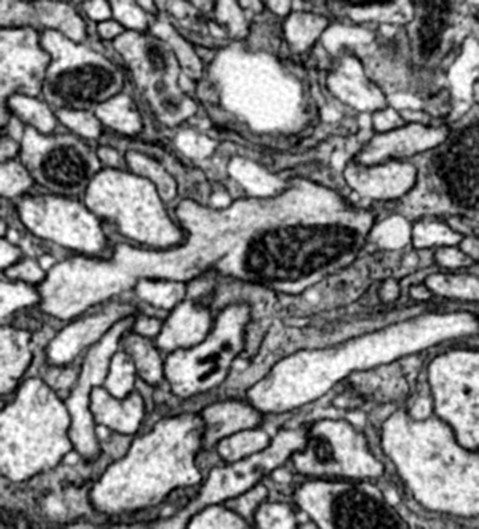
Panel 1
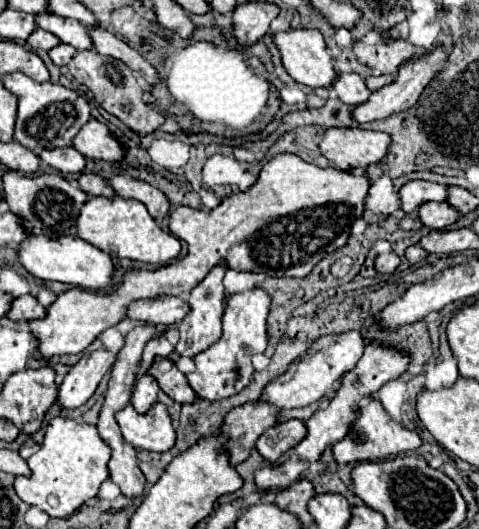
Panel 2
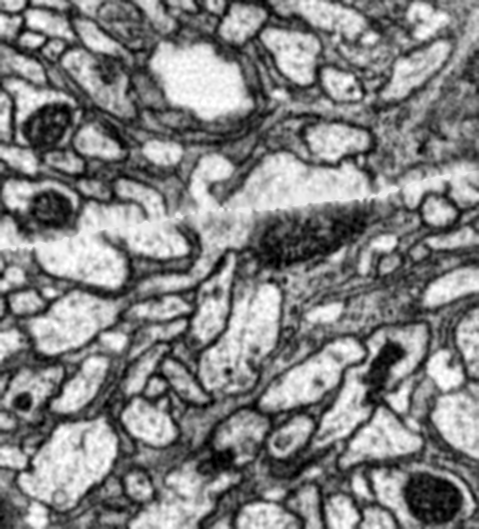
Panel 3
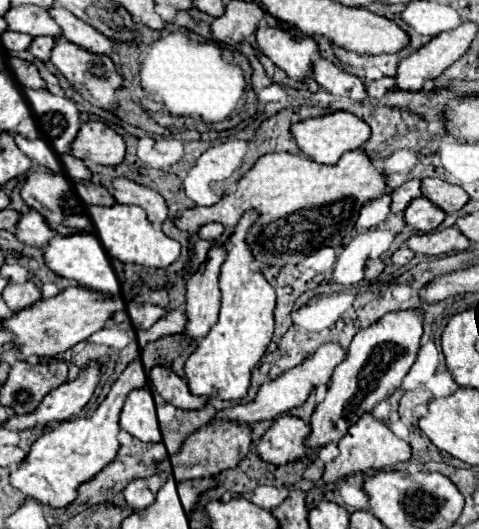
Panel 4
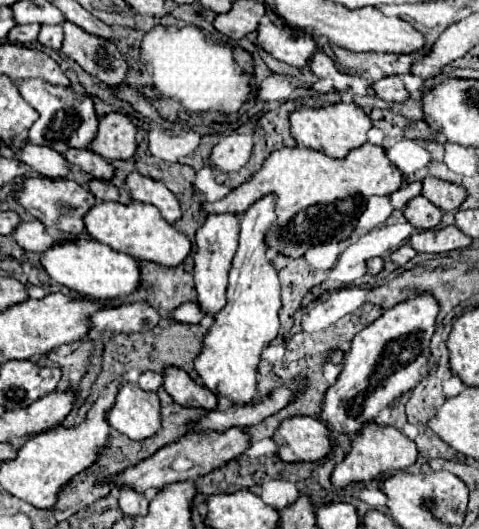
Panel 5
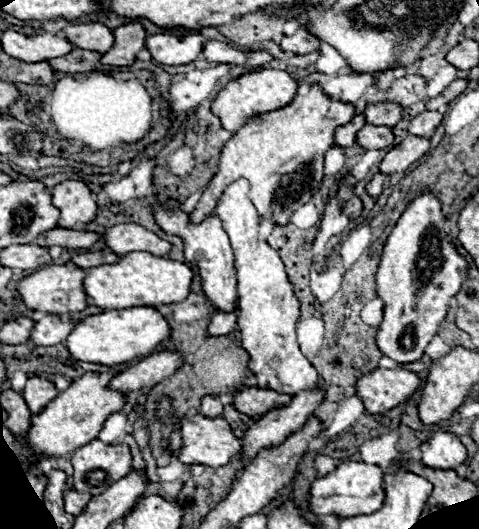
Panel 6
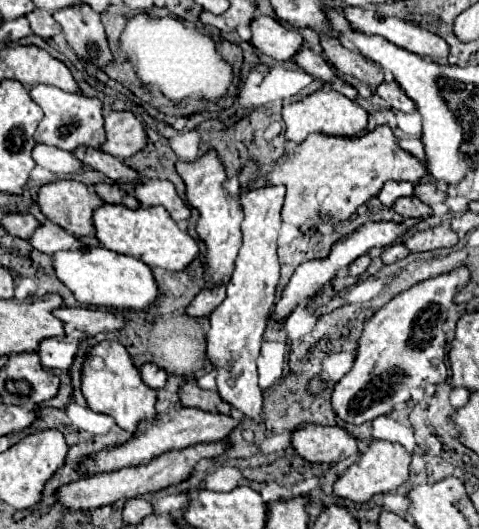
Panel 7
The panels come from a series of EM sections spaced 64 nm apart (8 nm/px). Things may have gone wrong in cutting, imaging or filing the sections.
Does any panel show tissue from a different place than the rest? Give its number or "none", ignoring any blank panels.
none

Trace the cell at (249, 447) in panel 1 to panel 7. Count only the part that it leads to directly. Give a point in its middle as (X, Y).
(314, 443)

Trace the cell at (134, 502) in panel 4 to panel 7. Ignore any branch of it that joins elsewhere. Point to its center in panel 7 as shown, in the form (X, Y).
(135, 510)

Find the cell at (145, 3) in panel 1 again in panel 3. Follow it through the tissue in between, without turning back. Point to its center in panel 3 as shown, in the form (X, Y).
(53, 0)

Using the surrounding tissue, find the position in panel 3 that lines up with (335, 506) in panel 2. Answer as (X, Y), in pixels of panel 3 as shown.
(342, 505)

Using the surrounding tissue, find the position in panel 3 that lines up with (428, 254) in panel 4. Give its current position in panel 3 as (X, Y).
(440, 251)

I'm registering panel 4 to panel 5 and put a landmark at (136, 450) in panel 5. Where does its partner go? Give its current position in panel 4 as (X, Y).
(143, 448)

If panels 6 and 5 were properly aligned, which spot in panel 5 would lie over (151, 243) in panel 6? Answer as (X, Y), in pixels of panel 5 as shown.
(170, 206)

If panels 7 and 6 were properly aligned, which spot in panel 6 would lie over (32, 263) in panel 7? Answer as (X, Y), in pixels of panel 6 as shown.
(54, 356)

